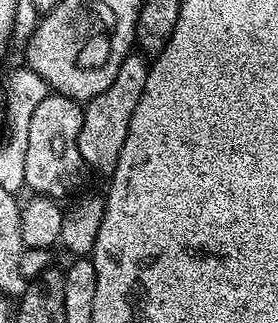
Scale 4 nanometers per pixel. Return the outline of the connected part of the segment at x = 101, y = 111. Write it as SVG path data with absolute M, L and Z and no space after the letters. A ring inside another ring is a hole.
M130 54L123 62L123 66L119 66L115 82L111 82L111 86L107 86L103 94L99 94L84 105L83 126L79 126L77 145L86 169L94 168L99 175L105 176L104 178L112 177L119 162L119 150L123 150L123 142L127 139L127 126L131 122L131 114L135 114L135 106L139 106L143 86L147 86L149 69L146 57Z

